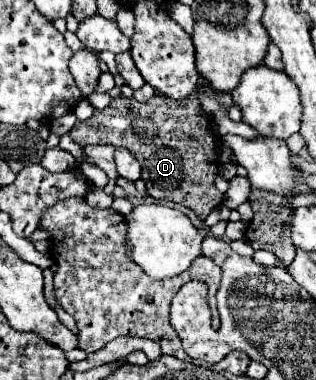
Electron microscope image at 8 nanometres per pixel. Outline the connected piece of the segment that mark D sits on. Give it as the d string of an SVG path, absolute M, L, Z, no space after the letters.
M117 96L107 108L95 110L89 120L77 120L69 134L79 146L111 144L115 148L127 148L141 164L141 180L145 182L147 194L155 200L169 200L179 206L191 208L201 220L205 220L213 208L223 204L223 194L219 194L219 190L215 188L215 174L219 166L217 136L213 136L213 130L201 114L199 100L195 96L189 96L181 102L167 96L153 96L149 102L143 104L135 98L127 100L123 96Z

